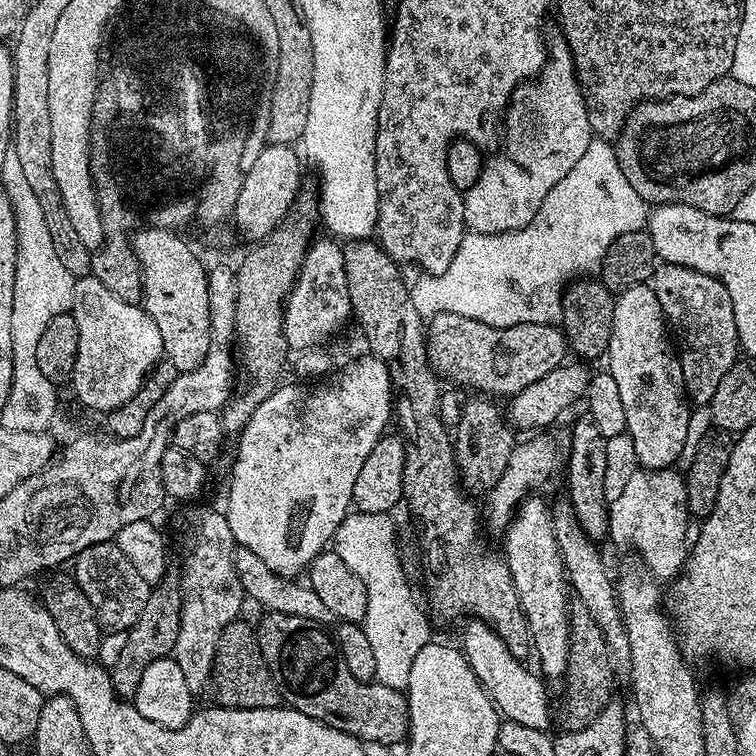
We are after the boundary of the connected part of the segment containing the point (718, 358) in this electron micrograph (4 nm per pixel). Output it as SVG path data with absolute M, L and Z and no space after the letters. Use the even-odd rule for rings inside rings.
M657 263L650 283L675 339L680 339L678 359L687 399L693 405L707 406L718 390L718 382L730 366L738 363L742 352L730 294L720 280L681 264Z

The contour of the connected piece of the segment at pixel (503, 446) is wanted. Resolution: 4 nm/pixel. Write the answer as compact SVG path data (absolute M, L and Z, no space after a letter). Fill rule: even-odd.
M476 394L473 400L465 399L460 406L460 421L454 429L456 470L460 474L460 486L469 494L487 493L502 478L506 462L514 447L514 429L502 419L502 408L495 399ZM496 403L496 404L495 404ZM501 420L501 421L500 421Z

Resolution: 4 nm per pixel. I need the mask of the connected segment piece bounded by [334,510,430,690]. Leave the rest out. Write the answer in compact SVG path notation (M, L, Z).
M349 511L348 517L338 526L334 537L334 551L338 558L366 586L366 614L362 627L370 646L374 650L376 680L381 684L407 689L410 682L410 666L418 658L418 650L430 642L428 620L424 612L412 601L412 588L404 568L400 565L400 554L396 550L396 528L392 524L380 524L376 514Z

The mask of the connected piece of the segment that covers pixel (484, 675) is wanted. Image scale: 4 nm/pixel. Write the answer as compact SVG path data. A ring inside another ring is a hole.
M469 619L465 624L461 649L497 711L507 720L547 731L550 728L550 708L545 681L533 669L526 670L526 666L510 654L506 644L488 624L474 619Z

